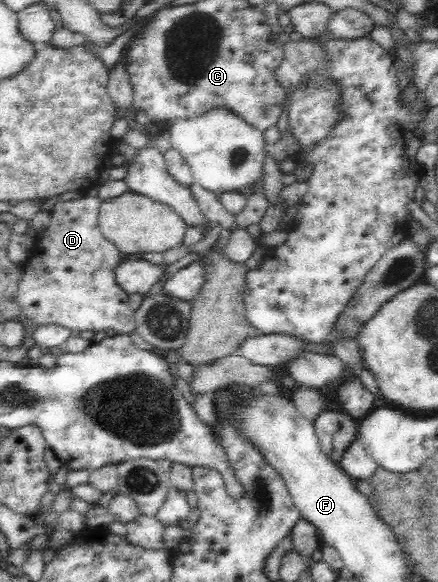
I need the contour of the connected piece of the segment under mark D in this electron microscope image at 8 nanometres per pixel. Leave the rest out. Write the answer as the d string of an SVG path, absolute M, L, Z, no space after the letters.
M82 194L80 199L60 200L50 211L52 225L44 233L38 233L31 258L22 269L22 279L17 287L16 301L34 325L58 325L75 332L81 331L114 331L114 334L131 335L136 329L135 311L128 304L128 295L114 281L113 271L120 263L120 253L116 246L102 237L98 225L101 199Z

